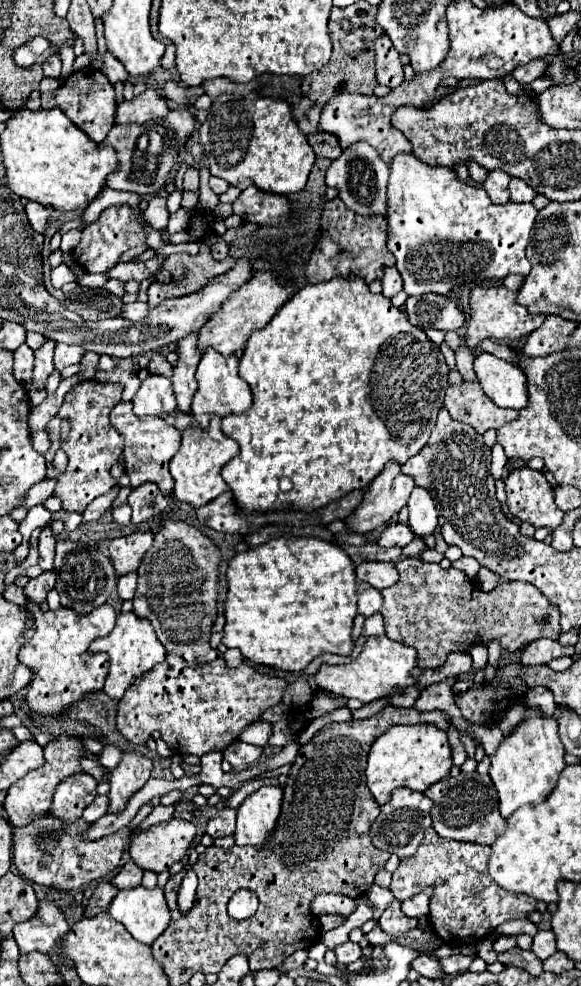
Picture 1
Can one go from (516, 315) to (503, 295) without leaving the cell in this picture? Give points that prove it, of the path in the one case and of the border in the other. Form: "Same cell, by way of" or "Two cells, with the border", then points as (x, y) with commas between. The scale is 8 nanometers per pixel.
Same cell, by way of (505, 308)

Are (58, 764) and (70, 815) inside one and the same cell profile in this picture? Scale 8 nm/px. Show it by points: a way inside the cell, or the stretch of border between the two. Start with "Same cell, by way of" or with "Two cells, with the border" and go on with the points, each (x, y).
Two cells, with the border (49, 811), (58, 784), (61, 784), (66, 778), (69, 778), (70, 776), (79, 775), (79, 773), (83, 771)

